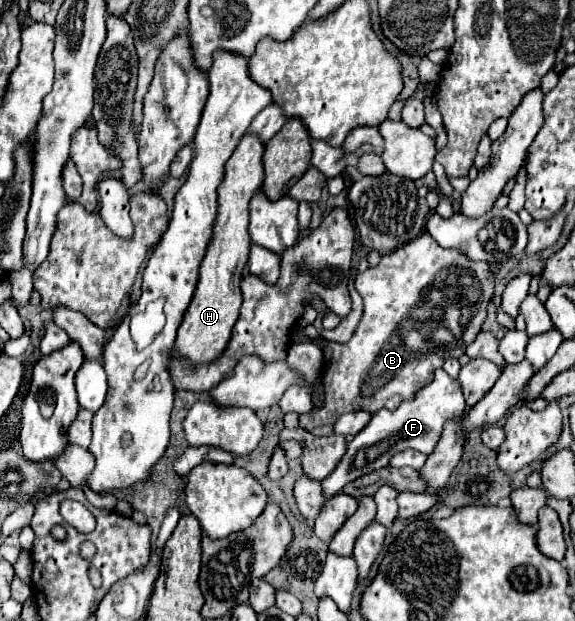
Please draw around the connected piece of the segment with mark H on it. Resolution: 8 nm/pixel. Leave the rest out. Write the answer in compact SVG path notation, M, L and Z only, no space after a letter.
M245 134L235 148L233 156L225 164L225 178L219 184L217 190L217 218L213 226L213 236L207 248L207 254L201 262L201 272L199 272L199 284L195 290L195 296L183 316L183 322L177 332L175 348L179 354L183 354L191 362L199 364L209 364L217 360L229 338L231 330L237 322L239 308L241 308L241 274L247 264L247 254L251 248L249 240L249 200L257 192L257 188L263 182L263 144L255 134Z

